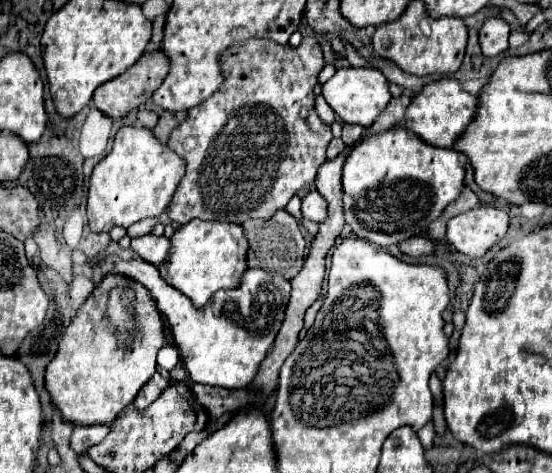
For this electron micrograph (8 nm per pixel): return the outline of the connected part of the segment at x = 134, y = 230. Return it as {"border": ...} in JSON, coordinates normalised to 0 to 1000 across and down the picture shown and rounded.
{"border":[[[261,461],[261,465],[254,465],[254,469],[246,469],[246,474],[239,474],[239,478],[232,482],[232,499],[236,499],[236,503],[261,499],[261,495],[275,490],[275,482],[279,482],[283,469],[286,469],[283,461]]]}

